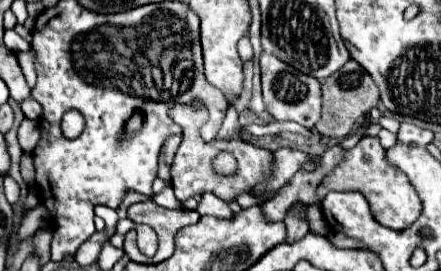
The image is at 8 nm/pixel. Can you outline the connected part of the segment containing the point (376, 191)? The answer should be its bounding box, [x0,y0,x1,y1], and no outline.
[290,136,422,236]

